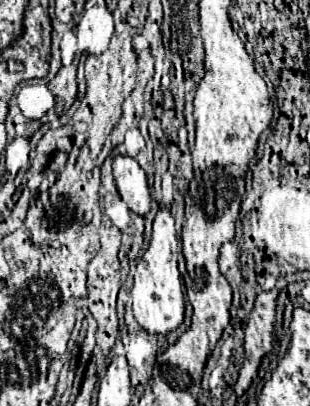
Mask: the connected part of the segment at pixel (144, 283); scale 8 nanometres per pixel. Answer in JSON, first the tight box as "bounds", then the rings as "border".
{"bounds":[131,204,185,334],"border":[[[161,204],[153,220],[149,248],[145,250],[141,262],[137,262],[135,284],[131,290],[133,316],[151,334],[169,334],[183,322],[185,300],[181,290],[181,274],[177,270],[177,256],[179,256],[179,244],[178,235],[175,232],[175,220],[171,210]]]}

